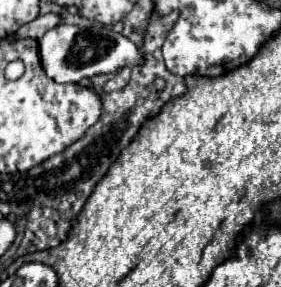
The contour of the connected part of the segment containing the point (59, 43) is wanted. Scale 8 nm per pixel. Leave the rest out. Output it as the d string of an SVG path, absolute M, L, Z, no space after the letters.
M58 25L44 33L44 37L38 41L40 45L40 59L42 67L48 73L50 79L56 83L78 83L82 79L94 77L98 73L114 73L120 67L142 67L144 65L144 53L140 47L136 47L130 39L124 35L104 27L74 27L74 25Z

